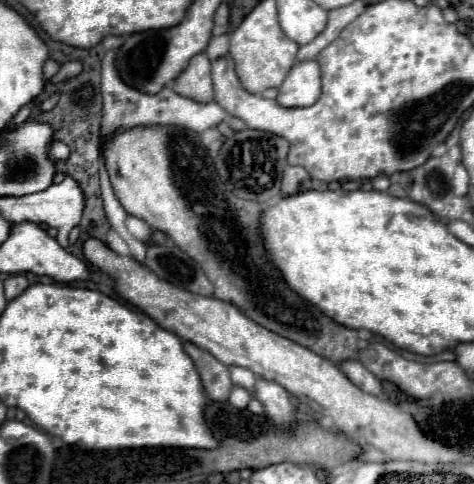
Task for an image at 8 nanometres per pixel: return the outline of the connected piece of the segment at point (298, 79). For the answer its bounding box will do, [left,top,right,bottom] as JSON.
[278,61,320,107]

